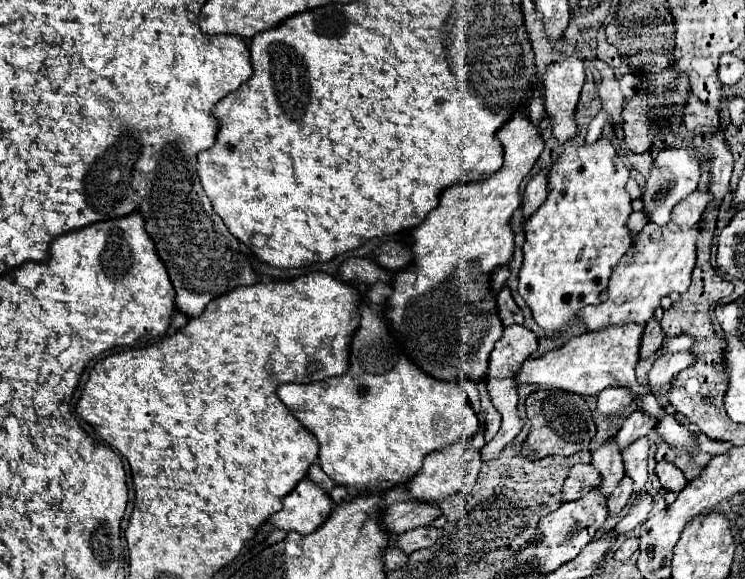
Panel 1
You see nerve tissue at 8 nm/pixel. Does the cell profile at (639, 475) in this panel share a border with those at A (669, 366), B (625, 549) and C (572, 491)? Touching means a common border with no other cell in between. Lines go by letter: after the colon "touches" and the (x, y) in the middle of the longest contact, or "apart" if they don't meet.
A: apart
B: apart
C: apart

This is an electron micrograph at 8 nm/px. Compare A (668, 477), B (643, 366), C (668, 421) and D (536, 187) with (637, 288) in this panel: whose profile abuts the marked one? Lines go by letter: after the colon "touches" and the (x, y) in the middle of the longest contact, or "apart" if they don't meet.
A: apart
B: apart
C: touches (617, 324)
D: apart

